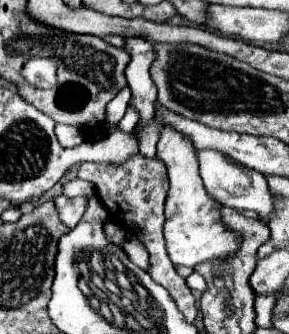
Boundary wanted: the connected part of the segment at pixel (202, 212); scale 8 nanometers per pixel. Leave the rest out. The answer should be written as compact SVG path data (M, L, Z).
M160 130L158 140L158 158L168 168L170 190L166 198L166 224L164 224L164 238L166 250L174 264L182 266L196 266L206 260L226 258L238 250L240 236L226 230L220 222L220 206L206 194L202 178L198 174L198 160L196 150L182 138L182 134L174 134L172 130Z

